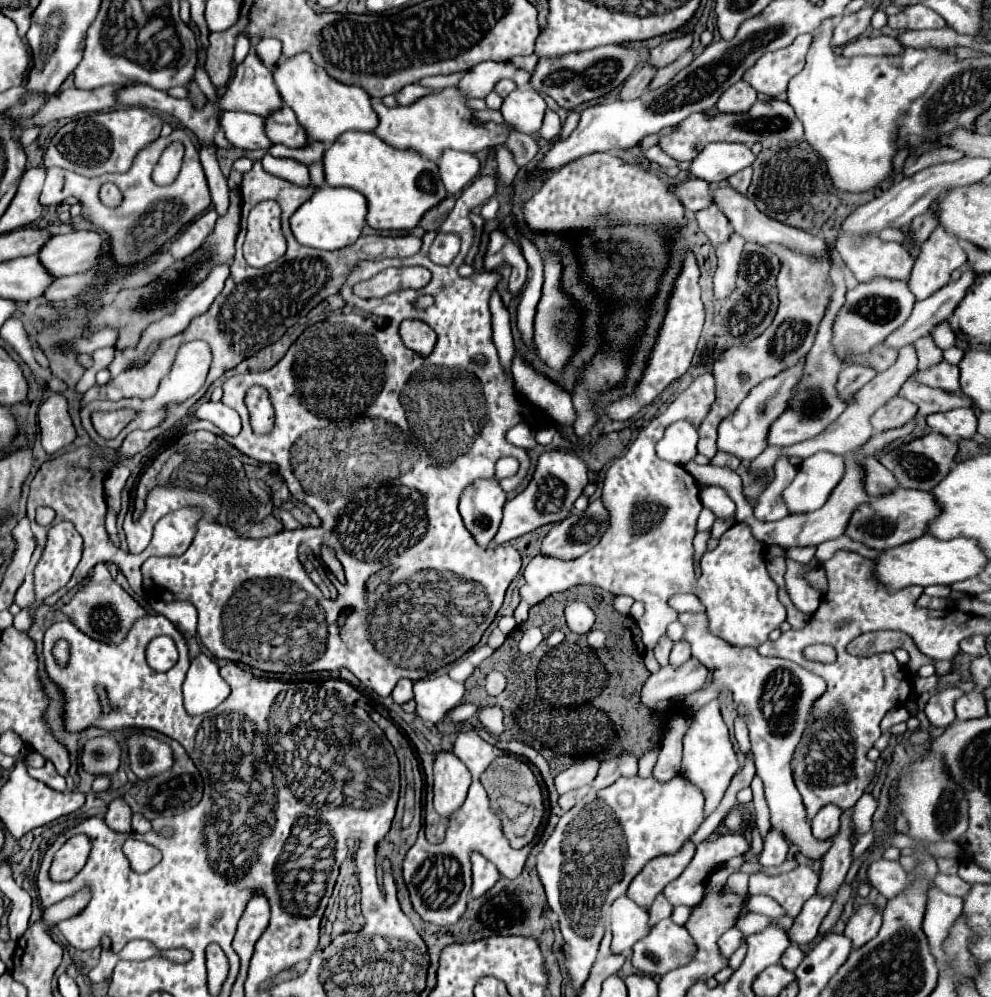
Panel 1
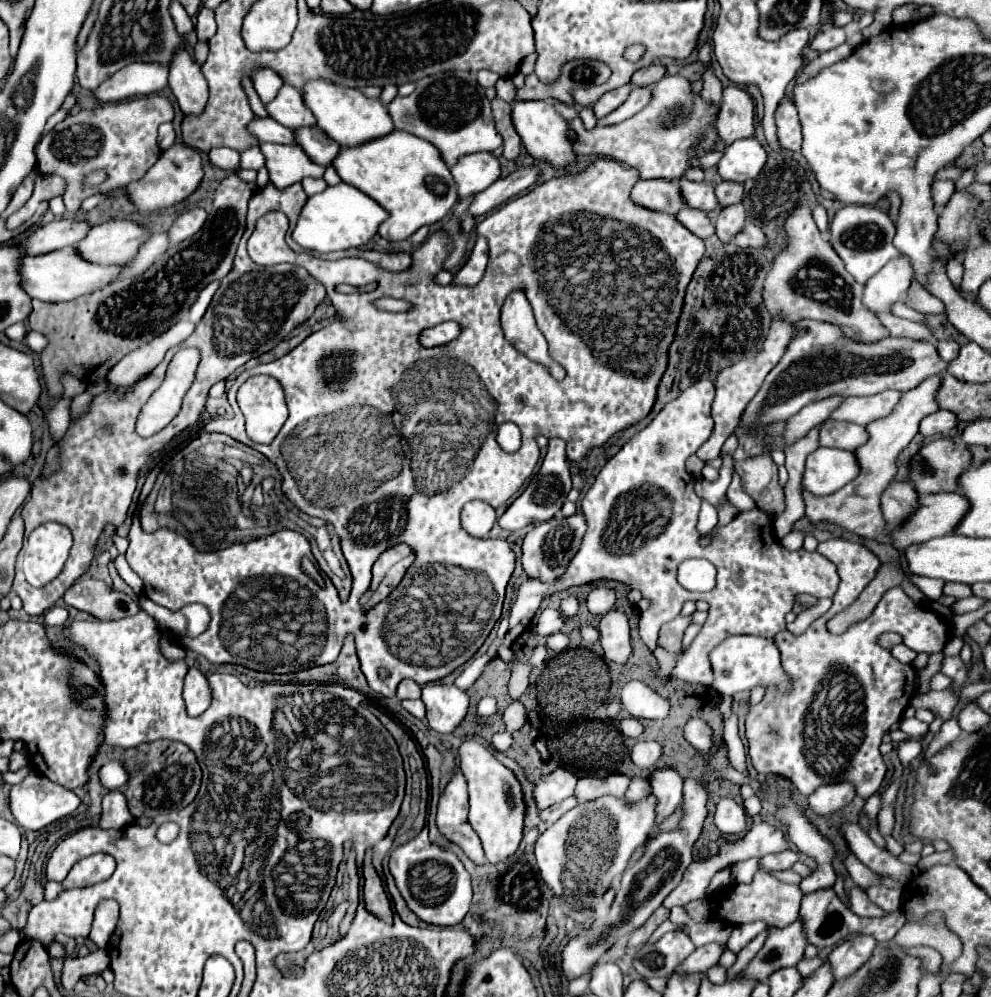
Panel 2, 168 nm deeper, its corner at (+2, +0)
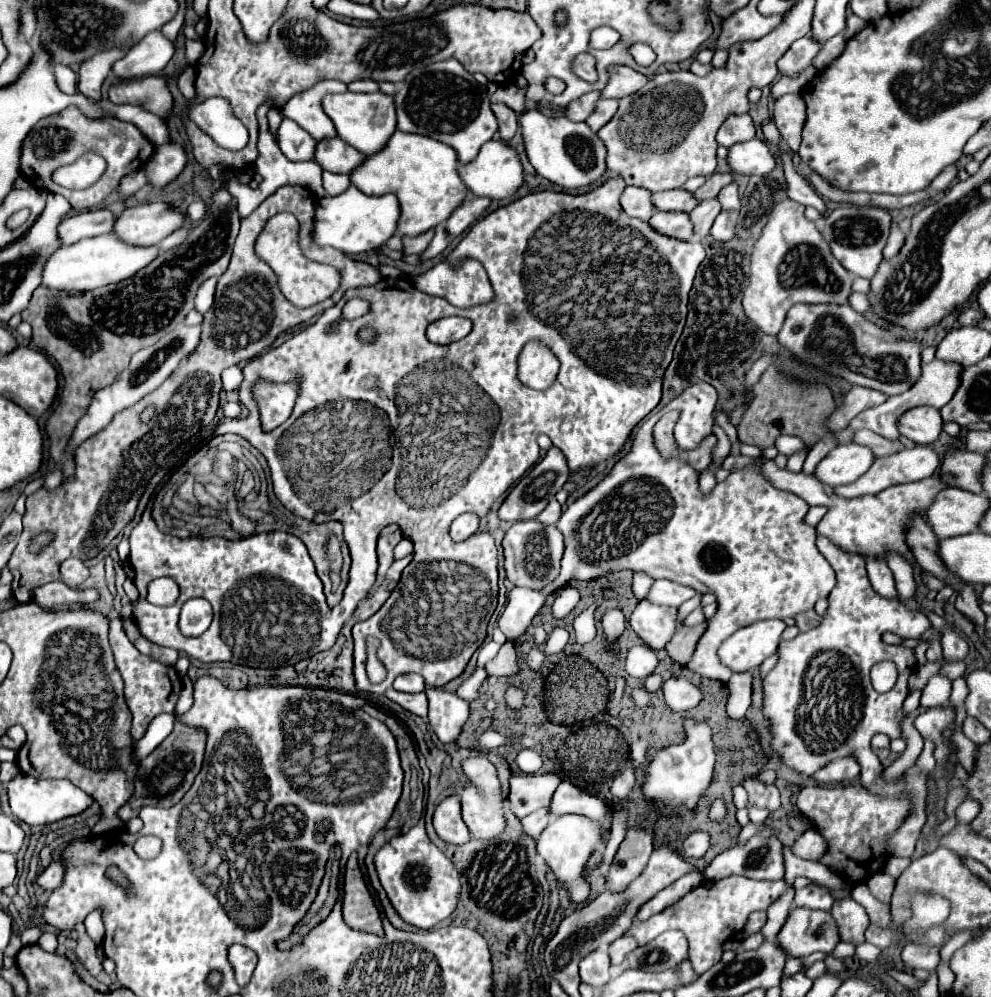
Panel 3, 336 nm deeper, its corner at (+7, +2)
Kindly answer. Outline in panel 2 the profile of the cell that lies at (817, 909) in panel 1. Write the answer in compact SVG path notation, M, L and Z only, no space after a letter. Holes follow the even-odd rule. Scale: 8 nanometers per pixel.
M796 919L796 923L790 923L782 929L770 929L764 947L746 965L744 975L756 977L758 981L766 981L768 975L776 969L794 967L802 959L806 943L808 941L804 937L804 919Z

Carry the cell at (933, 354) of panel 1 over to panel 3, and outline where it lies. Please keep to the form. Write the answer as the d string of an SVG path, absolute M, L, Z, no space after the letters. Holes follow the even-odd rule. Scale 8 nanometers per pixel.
M851 293L851 299L849 299L849 305L857 311L857 313L865 313L869 311L869 303L867 303L867 297L863 293Z

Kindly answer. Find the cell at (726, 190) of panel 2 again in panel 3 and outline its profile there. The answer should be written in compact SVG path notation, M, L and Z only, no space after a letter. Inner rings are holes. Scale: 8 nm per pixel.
M711 199L711 201L703 201L699 203L691 213L691 223L693 223L693 233L695 233L695 239L703 239L705 235L709 235L709 229L717 217L717 213L721 211L721 205L719 205L719 199Z

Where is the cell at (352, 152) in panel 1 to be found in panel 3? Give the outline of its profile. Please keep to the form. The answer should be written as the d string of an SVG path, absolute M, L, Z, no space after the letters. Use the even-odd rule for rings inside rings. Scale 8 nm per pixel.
M397 129L387 147L371 155L349 177L351 183L365 195L393 193L401 203L401 219L397 231L401 235L421 235L447 221L449 215L469 195L469 189L463 187L457 167L457 153L449 145L425 135L403 133Z

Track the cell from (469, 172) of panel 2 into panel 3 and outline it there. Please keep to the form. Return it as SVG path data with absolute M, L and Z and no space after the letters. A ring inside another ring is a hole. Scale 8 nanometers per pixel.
M501 139L487 141L481 147L481 151L479 151L475 161L459 167L459 175L461 175L463 183L467 185L467 189L473 195L489 197L489 199L507 199L507 197L515 195L521 189L523 181L525 181L525 173L523 173L523 165L521 165L519 153L509 143L505 143Z

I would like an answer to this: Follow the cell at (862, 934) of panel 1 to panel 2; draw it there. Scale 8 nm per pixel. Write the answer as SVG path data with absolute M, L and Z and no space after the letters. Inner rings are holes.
M854 935L848 937L844 943L838 943L828 955L828 961L834 969L834 979L844 979L852 975L858 967L862 967L862 963L870 959L876 945L878 941L870 935Z

